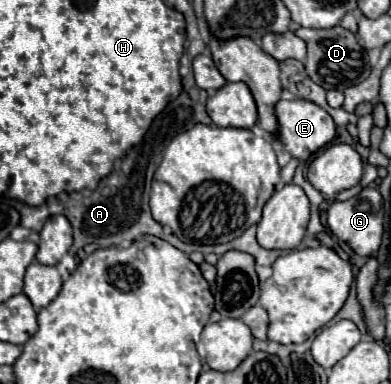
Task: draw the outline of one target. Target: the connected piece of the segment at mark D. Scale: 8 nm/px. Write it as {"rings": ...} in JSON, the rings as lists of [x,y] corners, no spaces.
{"rings":[[[333,26],[327,30],[319,30],[319,28],[297,28],[295,34],[307,44],[307,58],[305,58],[305,72],[307,76],[317,82],[319,86],[323,86],[325,90],[339,90],[343,92],[349,86],[355,86],[357,82],[363,82],[369,72],[369,58],[367,58],[367,50],[359,44],[357,36],[349,30],[345,30],[343,26]]]}

